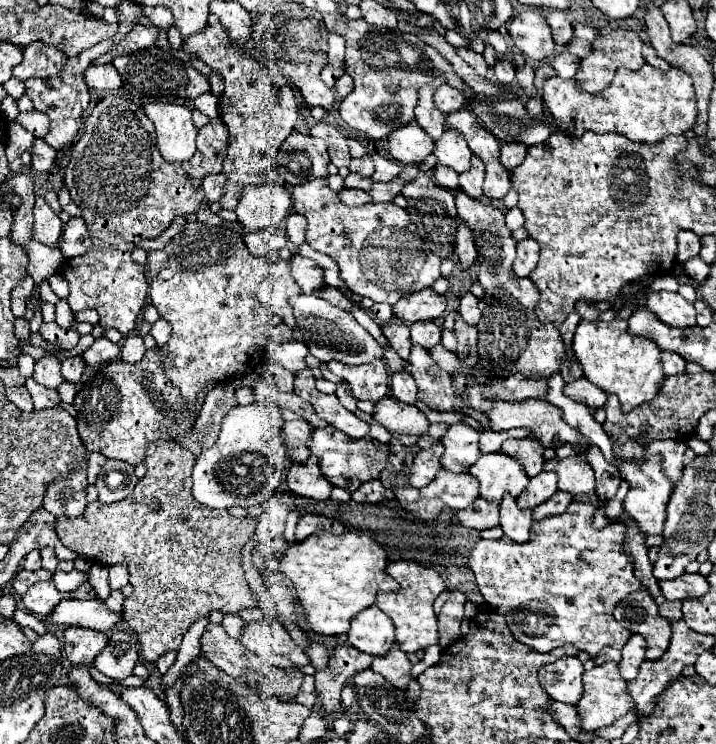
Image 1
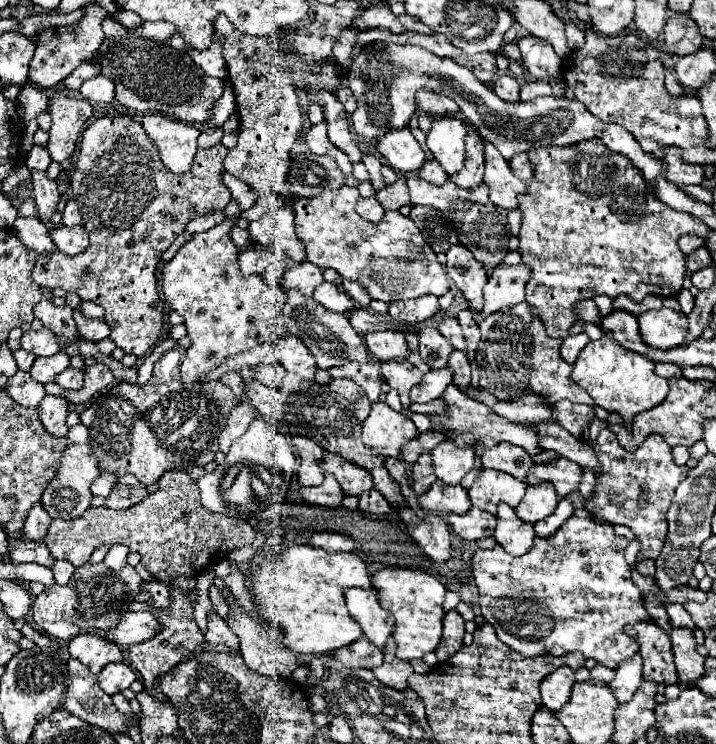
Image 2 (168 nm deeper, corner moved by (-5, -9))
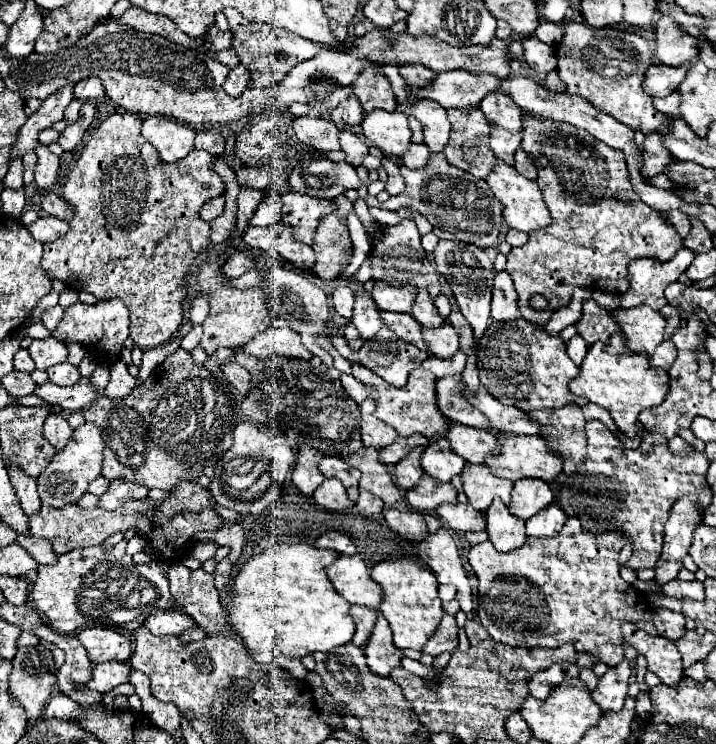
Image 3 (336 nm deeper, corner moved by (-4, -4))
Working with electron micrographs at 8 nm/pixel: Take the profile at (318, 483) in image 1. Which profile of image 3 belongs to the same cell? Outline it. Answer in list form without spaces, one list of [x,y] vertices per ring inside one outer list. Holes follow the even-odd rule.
[[[327,478],[315,490],[313,498],[321,508],[327,508],[327,510],[333,510],[333,512],[345,512],[353,506],[353,502],[347,498],[347,492],[337,478]]]

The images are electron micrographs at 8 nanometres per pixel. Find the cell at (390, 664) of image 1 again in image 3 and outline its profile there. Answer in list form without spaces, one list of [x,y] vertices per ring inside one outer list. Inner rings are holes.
[[[381,614],[377,616],[377,624],[373,628],[369,644],[365,646],[365,656],[367,656],[367,666],[377,676],[387,678],[393,668],[401,666],[403,652],[393,646],[389,622],[385,622],[385,618]]]

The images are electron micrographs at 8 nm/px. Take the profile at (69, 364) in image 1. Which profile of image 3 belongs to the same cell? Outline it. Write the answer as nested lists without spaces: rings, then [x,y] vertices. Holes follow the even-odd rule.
[[[61,362],[61,364],[53,366],[53,368],[49,368],[47,374],[49,374],[49,382],[53,382],[57,386],[73,386],[81,378],[77,366],[73,366],[69,362]]]

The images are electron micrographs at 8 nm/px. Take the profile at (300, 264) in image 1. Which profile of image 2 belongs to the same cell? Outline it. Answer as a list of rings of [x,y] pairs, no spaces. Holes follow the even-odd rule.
[[[322,283],[314,291],[314,299],[324,307],[328,307],[330,311],[338,311],[338,313],[350,313],[356,309],[356,303],[334,283]]]

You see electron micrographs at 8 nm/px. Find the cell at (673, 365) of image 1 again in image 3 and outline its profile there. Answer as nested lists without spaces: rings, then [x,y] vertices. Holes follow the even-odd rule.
[[[669,340],[669,342],[661,342],[661,346],[657,346],[657,350],[653,352],[653,356],[649,358],[649,362],[657,368],[663,368],[663,370],[669,370],[671,364],[675,362],[677,358],[677,348],[675,344]]]

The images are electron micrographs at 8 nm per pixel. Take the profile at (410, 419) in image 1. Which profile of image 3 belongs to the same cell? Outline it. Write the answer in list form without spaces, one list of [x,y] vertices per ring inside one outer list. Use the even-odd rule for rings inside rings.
[[[367,398],[361,406],[361,440],[365,446],[373,446],[373,448],[385,448],[389,444],[393,444],[397,440],[397,430],[393,430],[393,426],[385,424],[383,420],[379,420],[375,416],[375,400]]]

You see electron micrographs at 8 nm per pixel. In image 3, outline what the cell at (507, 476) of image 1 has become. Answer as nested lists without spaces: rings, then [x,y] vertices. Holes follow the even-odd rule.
[[[467,464],[461,476],[463,476],[463,490],[473,508],[485,512],[495,496],[499,496],[505,504],[511,502],[513,482],[495,476],[487,464],[479,466]]]

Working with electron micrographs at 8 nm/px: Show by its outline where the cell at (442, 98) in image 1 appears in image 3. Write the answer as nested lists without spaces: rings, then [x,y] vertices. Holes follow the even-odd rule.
[[[405,64],[399,66],[399,70],[411,88],[427,88],[433,84],[435,78],[435,72],[423,64]]]

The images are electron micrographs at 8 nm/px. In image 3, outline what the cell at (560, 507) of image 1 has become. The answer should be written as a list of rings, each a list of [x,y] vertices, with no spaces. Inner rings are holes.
[[[553,502],[547,510],[541,510],[541,514],[535,514],[527,520],[527,534],[529,536],[555,536],[567,520],[567,514],[561,510],[559,504]]]

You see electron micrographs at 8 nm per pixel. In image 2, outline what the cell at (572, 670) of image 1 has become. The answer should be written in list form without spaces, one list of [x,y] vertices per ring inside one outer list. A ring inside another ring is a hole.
[[[558,667],[540,683],[542,705],[550,711],[558,711],[570,699],[570,687],[574,685],[574,671],[570,667]]]

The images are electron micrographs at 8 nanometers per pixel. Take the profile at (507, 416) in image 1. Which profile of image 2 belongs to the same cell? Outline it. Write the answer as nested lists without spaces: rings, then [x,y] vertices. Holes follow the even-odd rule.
[[[450,385],[444,395],[442,395],[442,401],[446,403],[446,409],[448,409],[448,415],[438,415],[438,413],[432,413],[432,429],[434,431],[442,431],[446,439],[458,443],[458,445],[468,445],[468,447],[476,447],[476,445],[484,445],[484,447],[494,447],[502,441],[506,443],[512,443],[512,445],[518,445],[522,449],[526,449],[530,455],[536,455],[540,453],[542,449],[538,447],[538,433],[518,425],[518,423],[510,423],[508,419],[492,413],[484,403],[476,401],[476,399],[470,399],[462,389],[458,389],[456,385]]]

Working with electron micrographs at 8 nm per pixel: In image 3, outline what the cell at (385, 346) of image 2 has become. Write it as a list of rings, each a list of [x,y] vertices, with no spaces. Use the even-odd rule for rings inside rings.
[[[359,292],[355,296],[355,308],[353,308],[351,322],[355,324],[363,340],[371,340],[381,330],[383,322],[381,322],[379,310],[367,292]]]

